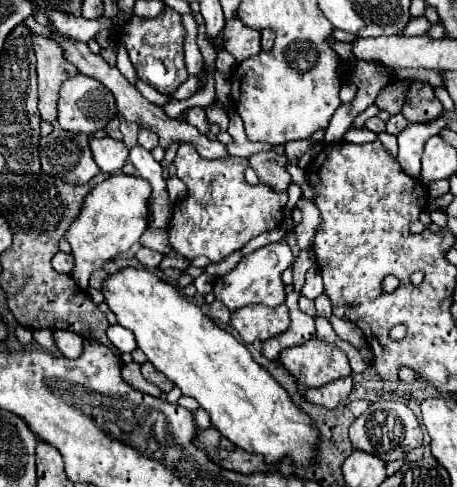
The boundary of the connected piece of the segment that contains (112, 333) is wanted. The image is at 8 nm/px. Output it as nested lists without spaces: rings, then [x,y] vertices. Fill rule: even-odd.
[[[120,324],[110,326],[106,334],[108,334],[108,340],[110,340],[120,352],[134,352],[136,346],[138,346],[134,334],[132,334],[128,328],[120,326]]]

